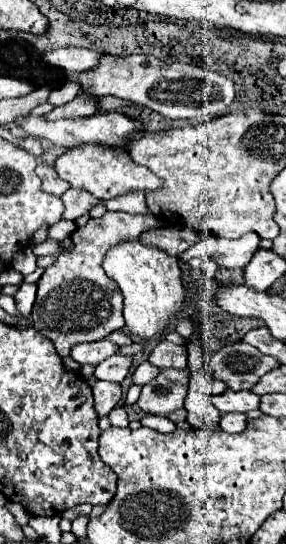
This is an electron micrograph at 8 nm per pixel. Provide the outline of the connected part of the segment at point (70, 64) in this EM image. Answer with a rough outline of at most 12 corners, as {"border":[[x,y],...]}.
{"border":[[59,48],[43,54],[47,64],[75,76],[97,68],[103,52]]}

